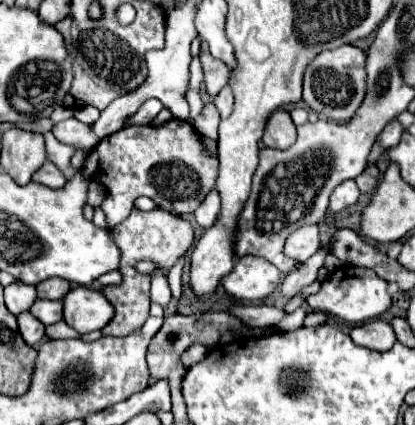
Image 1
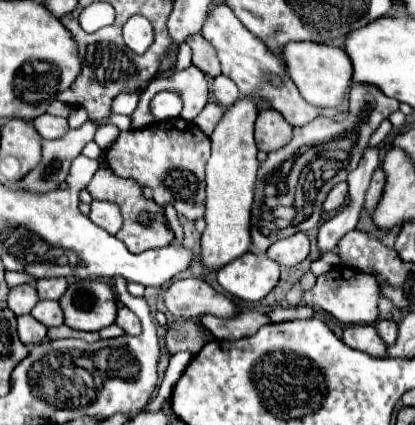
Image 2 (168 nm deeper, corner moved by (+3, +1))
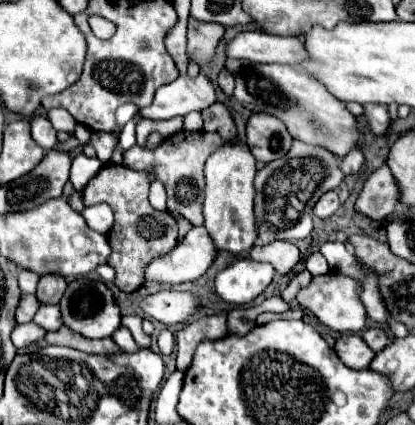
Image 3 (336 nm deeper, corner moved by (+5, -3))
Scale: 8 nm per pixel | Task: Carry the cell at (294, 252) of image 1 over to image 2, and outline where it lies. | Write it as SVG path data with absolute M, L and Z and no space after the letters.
M293 234L285 240L275 242L267 250L267 256L283 266L295 266L295 264L303 262L307 258L307 254L309 254L309 236L307 234Z

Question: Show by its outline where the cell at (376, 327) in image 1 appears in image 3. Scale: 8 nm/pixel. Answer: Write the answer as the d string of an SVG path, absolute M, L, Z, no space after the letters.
M343 334L335 344L335 352L345 366L355 370L367 368L375 358L375 352L363 342L359 334Z

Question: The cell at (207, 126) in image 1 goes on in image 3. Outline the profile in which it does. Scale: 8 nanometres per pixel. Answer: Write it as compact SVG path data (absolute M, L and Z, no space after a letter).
M215 104L203 110L203 120L205 120L205 130L207 132L217 132L219 136L233 140L237 136L235 122L231 118L231 112L225 104Z

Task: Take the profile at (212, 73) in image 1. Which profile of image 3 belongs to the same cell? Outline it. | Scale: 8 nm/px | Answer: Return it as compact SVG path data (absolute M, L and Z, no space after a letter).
M189 18L189 30L187 30L187 54L191 60L195 60L199 66L211 62L215 54L217 42L223 38L225 28L215 22L195 22Z

